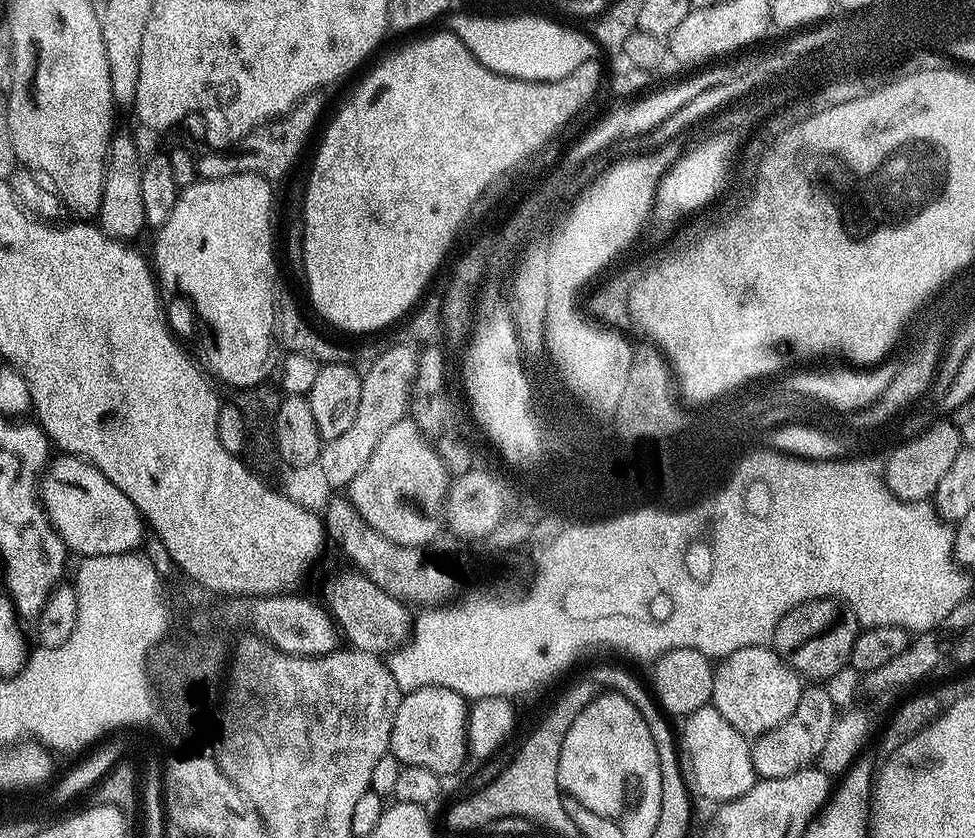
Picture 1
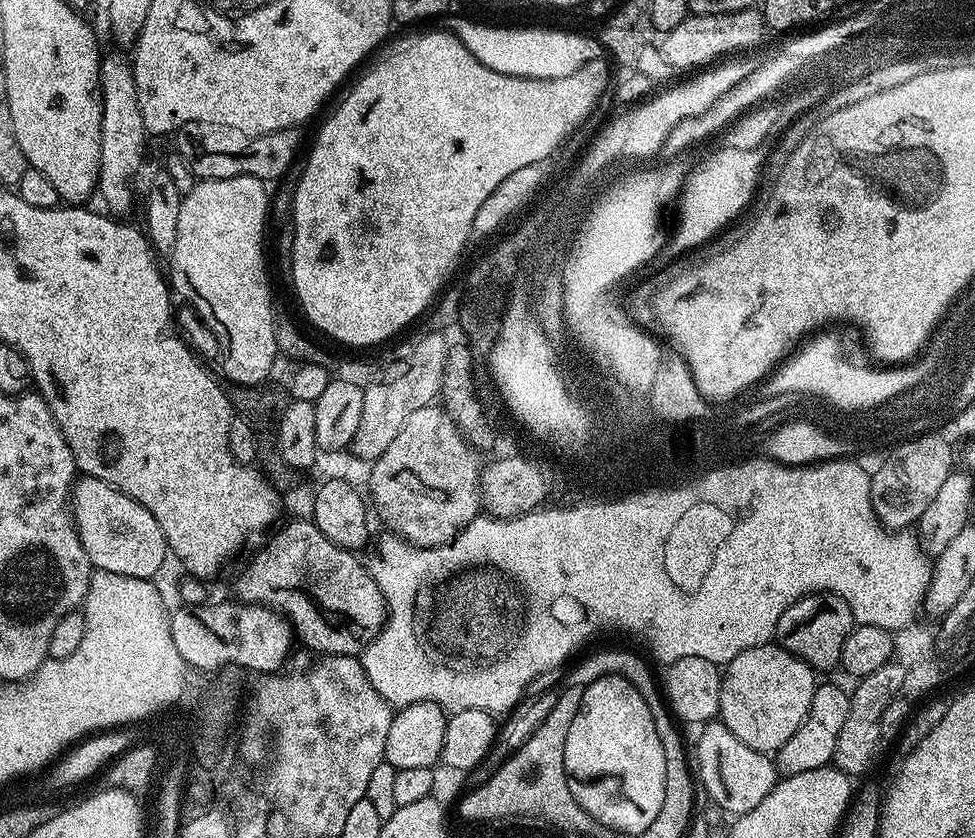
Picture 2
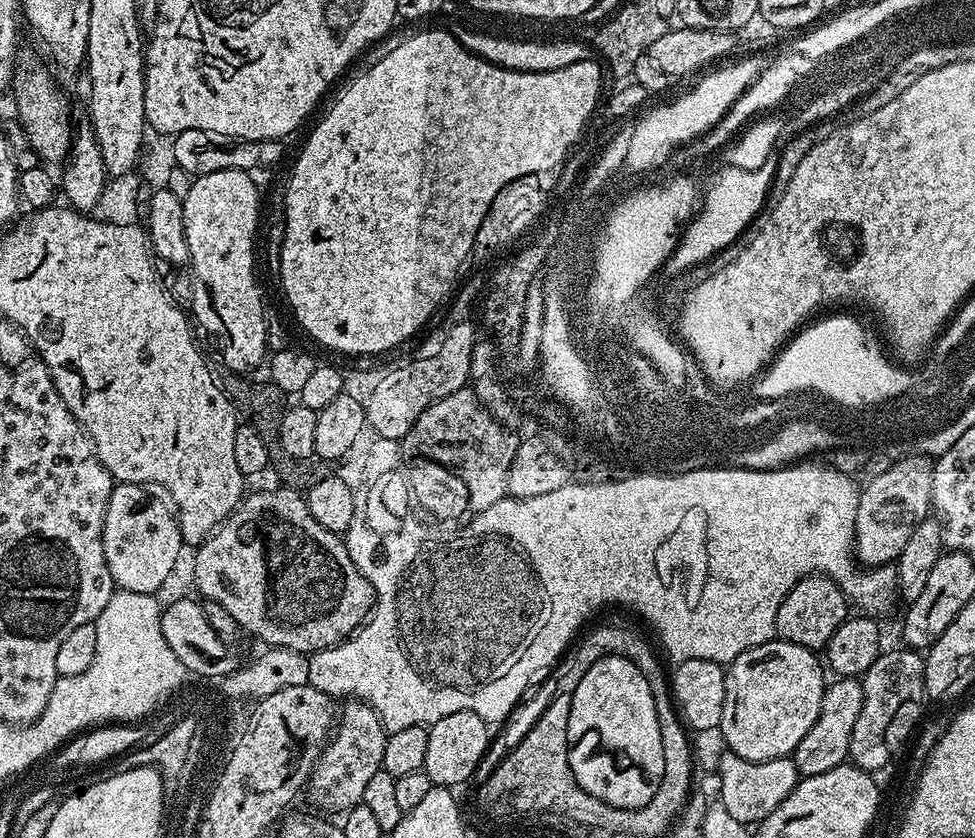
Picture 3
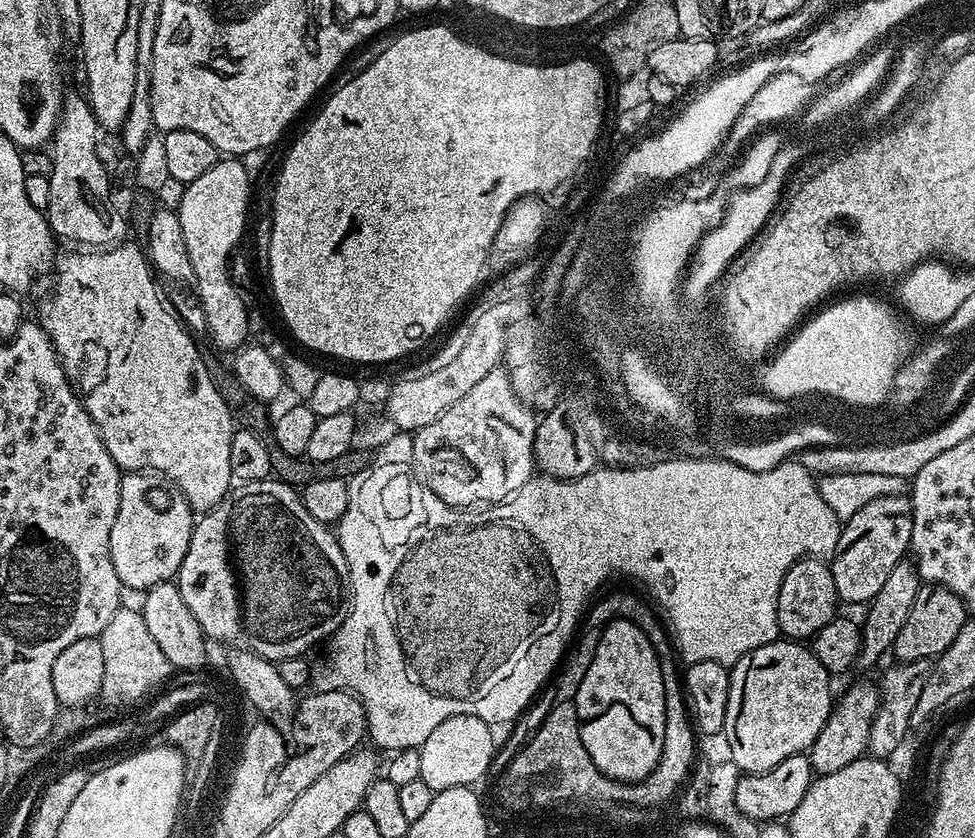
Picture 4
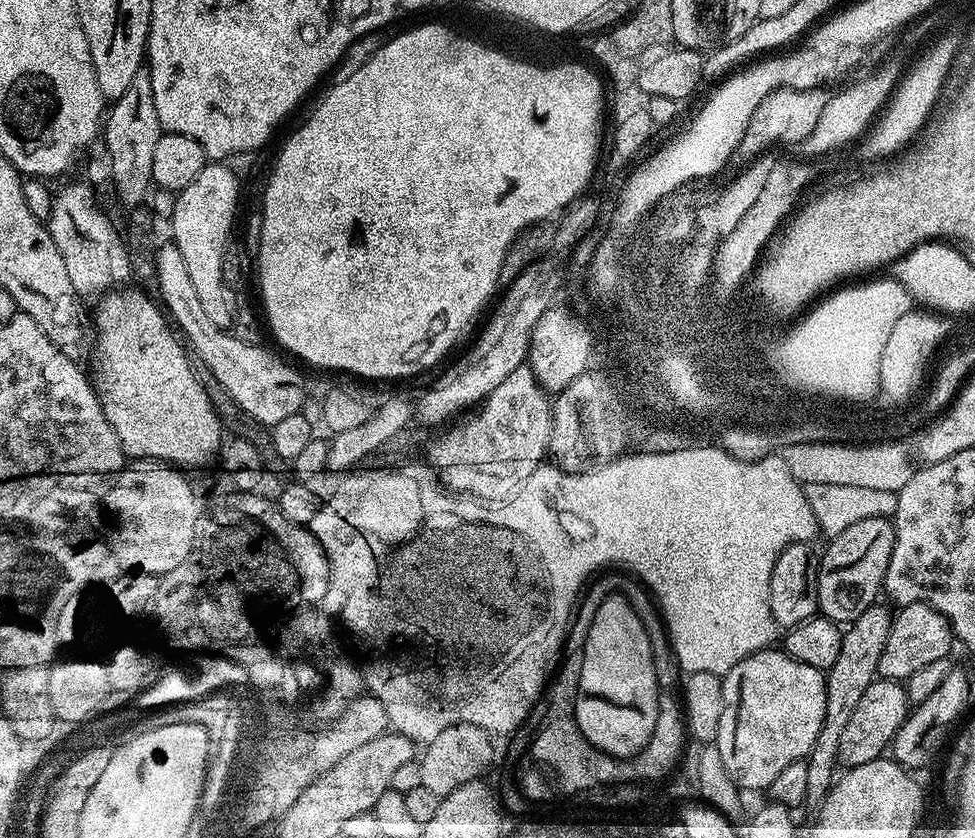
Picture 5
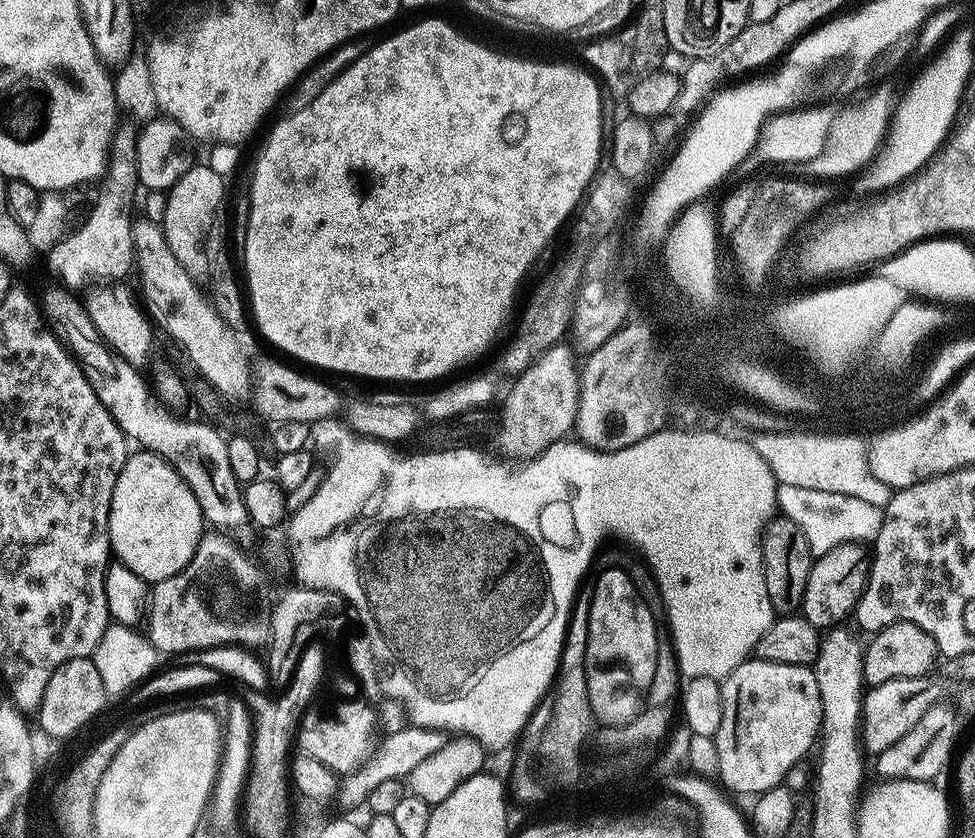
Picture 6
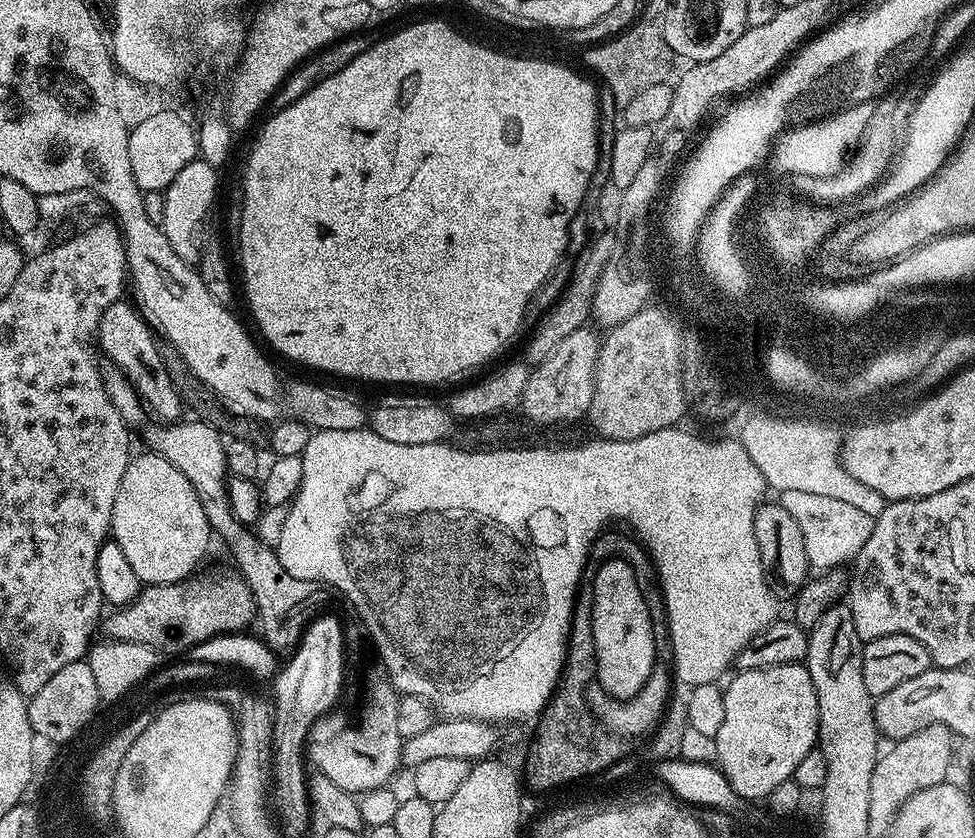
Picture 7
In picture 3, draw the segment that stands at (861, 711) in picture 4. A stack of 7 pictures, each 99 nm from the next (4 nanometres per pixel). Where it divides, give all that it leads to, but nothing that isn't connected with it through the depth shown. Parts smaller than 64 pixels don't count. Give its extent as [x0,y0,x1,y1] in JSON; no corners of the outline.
[792,678,864,777]

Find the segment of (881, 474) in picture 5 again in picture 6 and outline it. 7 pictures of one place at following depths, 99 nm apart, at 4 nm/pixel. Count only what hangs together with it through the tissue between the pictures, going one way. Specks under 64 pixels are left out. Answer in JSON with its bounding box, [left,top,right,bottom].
[775,433,894,509]

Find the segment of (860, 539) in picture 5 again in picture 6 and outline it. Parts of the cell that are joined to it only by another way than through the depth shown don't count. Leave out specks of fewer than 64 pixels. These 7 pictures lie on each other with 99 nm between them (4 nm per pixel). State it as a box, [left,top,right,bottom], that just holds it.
[802,543,870,630]

